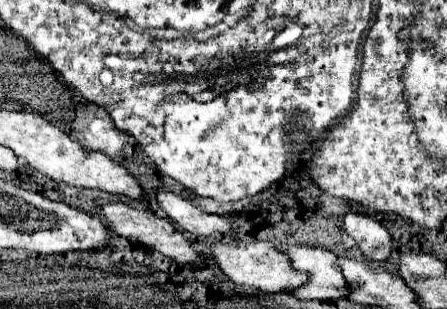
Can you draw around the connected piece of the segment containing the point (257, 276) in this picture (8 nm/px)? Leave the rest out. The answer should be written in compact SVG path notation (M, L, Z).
M258 241L248 247L216 243L212 245L212 255L214 255L214 261L220 265L220 269L230 279L236 279L238 285L250 285L264 293L288 293L302 287L310 279L304 271L296 271L292 267L288 255L280 253L272 243L266 243L266 241Z

